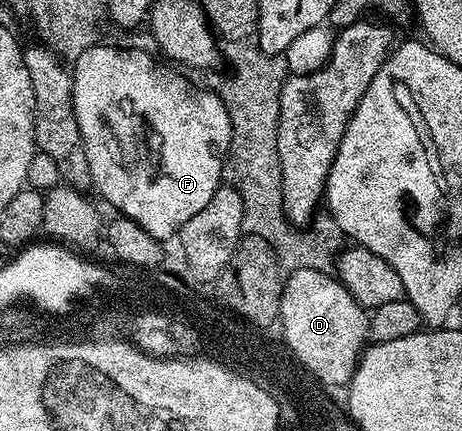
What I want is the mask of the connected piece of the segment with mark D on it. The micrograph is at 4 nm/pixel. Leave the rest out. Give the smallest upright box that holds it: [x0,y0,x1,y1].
[279,269,369,388]

